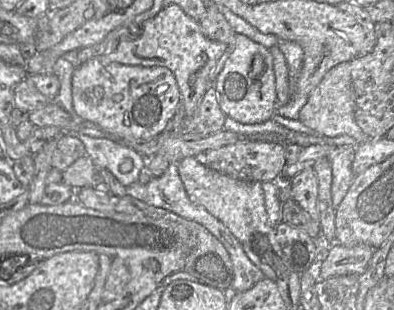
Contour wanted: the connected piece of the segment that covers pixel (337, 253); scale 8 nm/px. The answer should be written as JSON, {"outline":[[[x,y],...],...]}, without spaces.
{"outline":[[[333,243],[321,263],[320,280],[334,276],[363,274],[367,270],[374,252],[374,248],[365,244],[346,247]]]}

